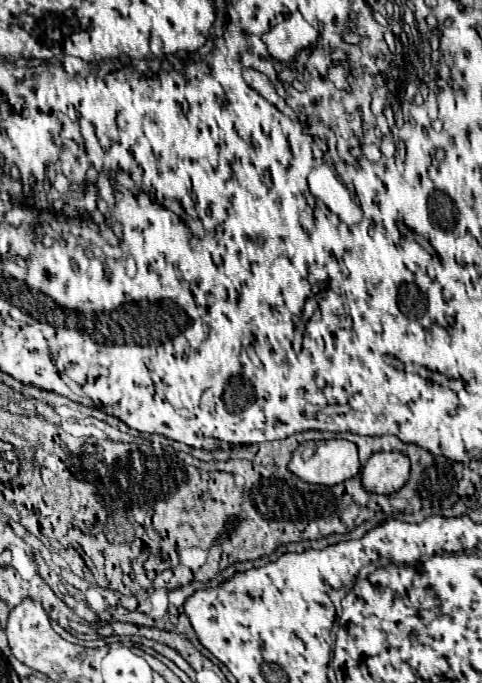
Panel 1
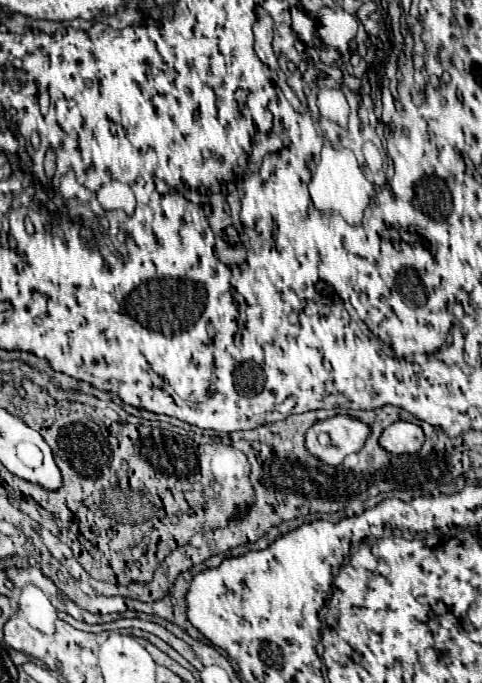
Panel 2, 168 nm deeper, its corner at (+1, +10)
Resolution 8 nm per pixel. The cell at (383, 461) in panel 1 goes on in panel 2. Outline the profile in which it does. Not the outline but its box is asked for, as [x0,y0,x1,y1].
[379,421,423,455]

